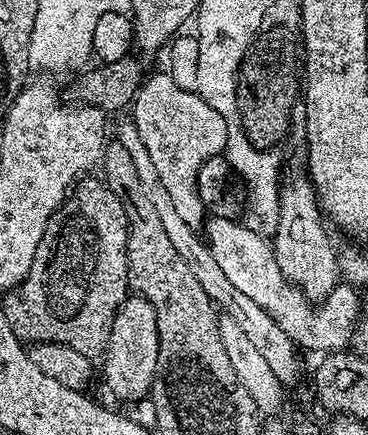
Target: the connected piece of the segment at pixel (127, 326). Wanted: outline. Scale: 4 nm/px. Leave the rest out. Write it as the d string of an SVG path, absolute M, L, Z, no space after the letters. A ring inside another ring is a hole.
M129 294L112 326L112 338L103 352L104 379L120 399L140 399L149 394L160 366L160 333L154 305L144 295Z

